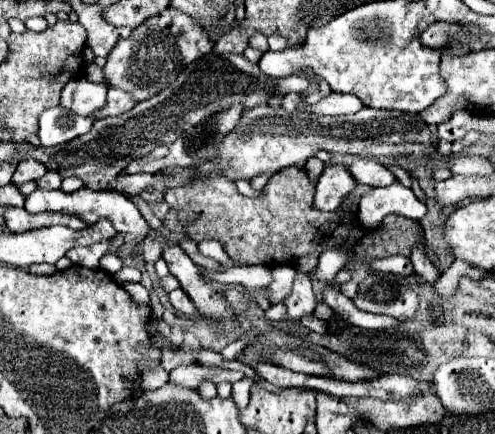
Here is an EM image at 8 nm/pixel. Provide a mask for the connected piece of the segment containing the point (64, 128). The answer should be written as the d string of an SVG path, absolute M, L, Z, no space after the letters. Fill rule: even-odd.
M52 107L52 109L46 109L46 113L42 113L40 117L38 137L44 147L54 147L88 133L90 127L92 127L92 121L88 117L70 113L60 107Z

